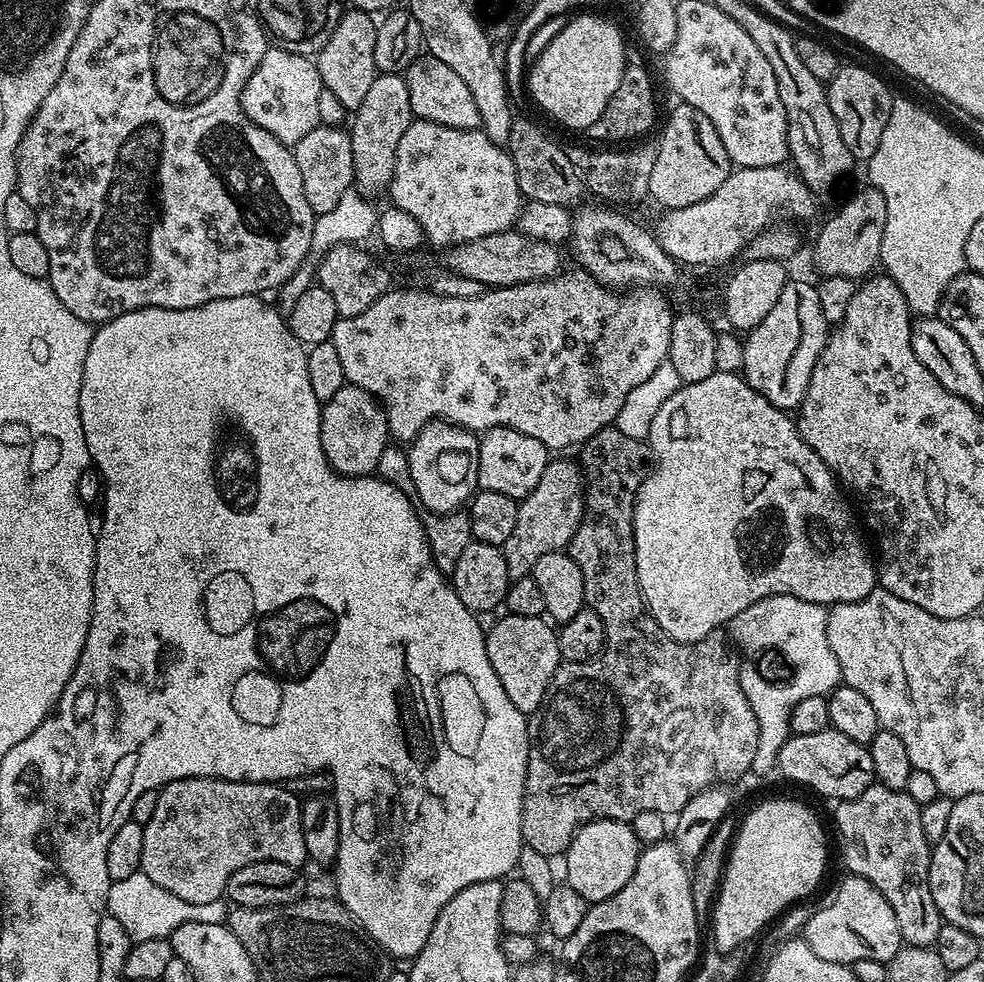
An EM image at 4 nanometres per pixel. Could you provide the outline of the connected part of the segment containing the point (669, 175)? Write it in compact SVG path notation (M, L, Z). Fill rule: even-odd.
M680 102L668 116L664 124L664 133L660 136L660 144L655 145L656 157L654 170L650 173L649 197L661 204L661 209L694 206L694 202L702 202L702 198L710 198L722 182L726 182L728 173L734 165L726 154L726 146L722 146L722 138L718 138L718 130L714 130L714 122L702 114L702 110L694 110L694 106Z

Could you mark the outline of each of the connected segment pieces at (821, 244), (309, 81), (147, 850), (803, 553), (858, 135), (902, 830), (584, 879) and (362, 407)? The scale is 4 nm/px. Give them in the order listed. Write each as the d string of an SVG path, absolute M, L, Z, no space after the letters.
M865 186L821 226L820 237L816 240L817 270L828 276L841 276L844 280L859 281L867 277L875 269L872 267L880 264L880 247L885 230L886 198L882 198L877 188Z
M284 46L269 47L240 96L244 113L262 130L289 146L295 146L321 123L318 112L322 89L320 72L311 59L307 60L296 52L299 51Z
M192 776L189 780L171 780L159 789L160 797L158 806L154 806L154 814L150 814L150 822L143 824L144 837L142 838L142 862L140 867L150 881L164 887L170 894L177 895L188 903L204 904L214 902L217 897L225 895L228 879L242 866L250 866L254 862L263 860L273 860L293 866L300 866L308 860L308 851L304 841L304 823L300 821L300 810L302 807L301 797L296 797L294 793L287 792L287 787L280 784L255 784L245 780L215 780L213 776Z
M717 370L710 374L710 378L702 378L702 382L684 384L677 392L670 394L670 398L662 402L662 406L658 406L654 422L650 422L646 443L654 464L656 460L656 469L653 472L651 469L645 475L636 495L636 509L632 515L636 539L636 577L649 612L661 630L670 634L670 638L687 644L704 640L720 630L723 624L724 627L731 625L732 619L739 612L754 606L754 602L767 596L793 596L806 602L831 606L865 600L872 592L877 591L877 565L868 561L868 556L852 529L852 520L848 517L848 508L844 505L843 498L840 497L841 489L836 477L822 462L822 458L818 458L818 454L814 454L814 450L806 446L793 417L785 409L775 408L766 398L762 398L762 394L753 390L743 375L736 373L735 376L732 372Z
M856 64L837 67L831 80L827 81L826 91L830 110L842 134L842 142L846 142L850 154L857 161L871 160L874 150L878 150L878 142L882 142L882 130L886 130L886 122L890 122L894 92L884 85L882 77Z
M879 782L872 784L853 800L842 800L835 805L836 832L840 835L840 848L844 851L844 864L849 873L861 876L870 881L890 902L894 910L894 918L898 918L898 930L901 941L905 945L913 944L919 948L933 947L938 938L938 930L942 917L934 902L934 894L930 894L930 862L932 848L928 839L922 834L922 818L920 805L910 798L910 794L899 788L888 788Z
M592 820L576 829L576 837L572 839L566 859L568 859L568 876L566 883L589 904L600 903L612 897L626 884L634 874L634 866L642 851L640 839L634 834L631 823L622 820Z
M345 383L334 398L323 401L320 410L322 450L335 472L344 476L371 476L377 471L384 447L390 441L388 419L375 396L358 386Z

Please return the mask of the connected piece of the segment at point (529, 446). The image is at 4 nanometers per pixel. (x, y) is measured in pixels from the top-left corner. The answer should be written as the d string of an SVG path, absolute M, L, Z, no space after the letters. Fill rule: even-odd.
M490 428L479 437L480 457L478 458L477 485L485 492L506 494L517 502L524 499L538 486L542 470L546 470L550 450L538 438L522 434L513 428Z

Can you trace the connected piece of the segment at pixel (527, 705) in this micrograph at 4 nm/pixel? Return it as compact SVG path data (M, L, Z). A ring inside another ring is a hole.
M504 614L486 632L486 654L490 658L490 666L494 666L494 674L498 674L502 690L506 690L506 698L510 698L510 702L514 702L514 706L518 706L518 710L525 714L539 710L549 695L562 664L558 632L551 626L553 627L547 619L538 616Z

